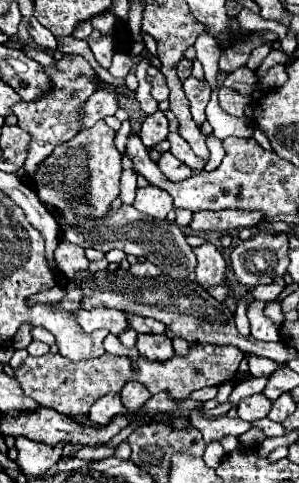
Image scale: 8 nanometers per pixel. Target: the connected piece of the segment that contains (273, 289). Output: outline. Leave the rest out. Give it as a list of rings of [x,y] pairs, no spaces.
[[[267,284],[267,286],[257,286],[257,288],[253,288],[251,296],[253,296],[253,300],[271,302],[271,300],[277,298],[277,294],[279,294],[281,290],[283,290],[283,286],[279,286],[279,284]]]

